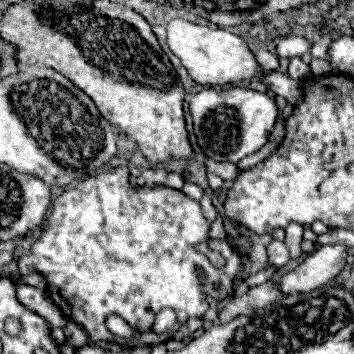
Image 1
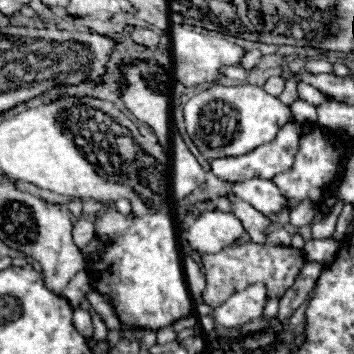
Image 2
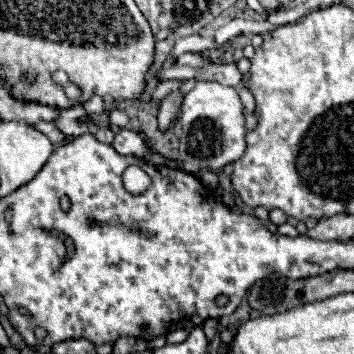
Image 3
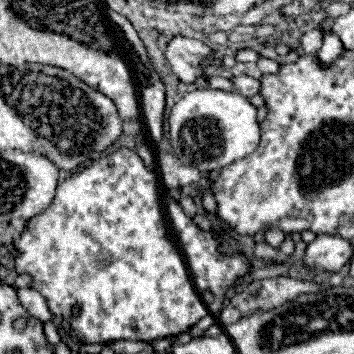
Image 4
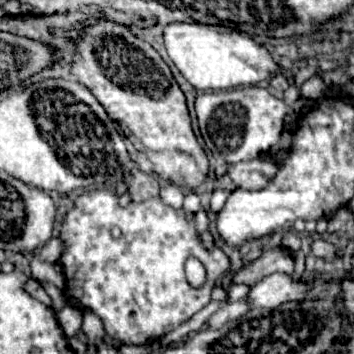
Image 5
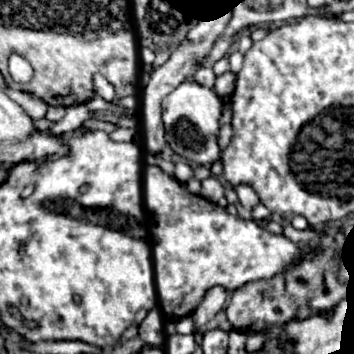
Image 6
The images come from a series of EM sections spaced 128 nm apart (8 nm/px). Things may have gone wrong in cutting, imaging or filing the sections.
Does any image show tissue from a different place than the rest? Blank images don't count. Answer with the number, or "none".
none

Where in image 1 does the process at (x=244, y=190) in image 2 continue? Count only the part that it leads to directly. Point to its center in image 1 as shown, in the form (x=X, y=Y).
(x=227, y=172)

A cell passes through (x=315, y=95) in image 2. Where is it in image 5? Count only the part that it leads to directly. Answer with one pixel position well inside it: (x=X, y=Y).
(x=314, y=89)

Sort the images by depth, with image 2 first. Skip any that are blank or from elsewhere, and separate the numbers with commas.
2, 5, 1, 4, 3, 6

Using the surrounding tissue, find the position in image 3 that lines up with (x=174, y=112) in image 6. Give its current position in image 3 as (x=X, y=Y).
(x=190, y=112)

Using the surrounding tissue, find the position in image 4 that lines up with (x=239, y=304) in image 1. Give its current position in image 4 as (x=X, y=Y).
(x=227, y=309)

